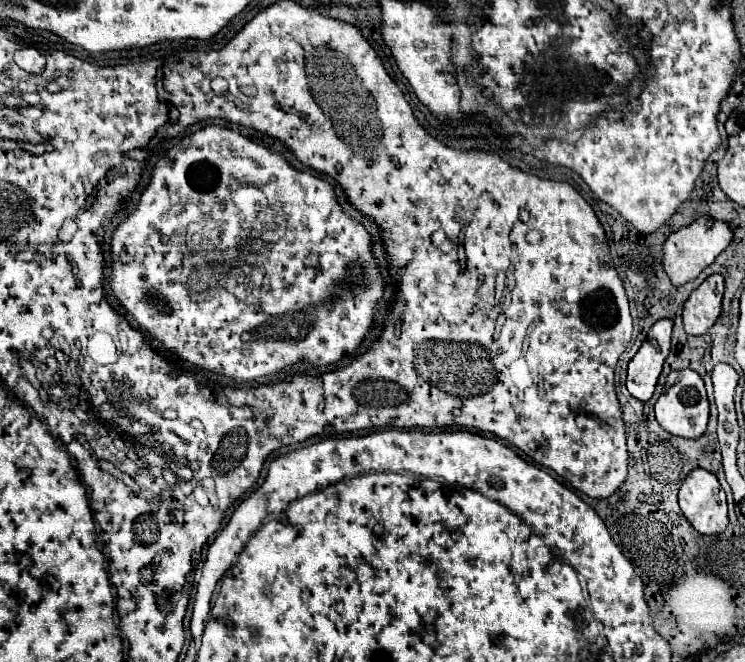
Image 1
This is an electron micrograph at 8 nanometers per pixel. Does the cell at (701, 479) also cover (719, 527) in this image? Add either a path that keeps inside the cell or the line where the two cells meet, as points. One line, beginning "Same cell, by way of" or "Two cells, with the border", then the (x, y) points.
Same cell, by way of (711, 503)

